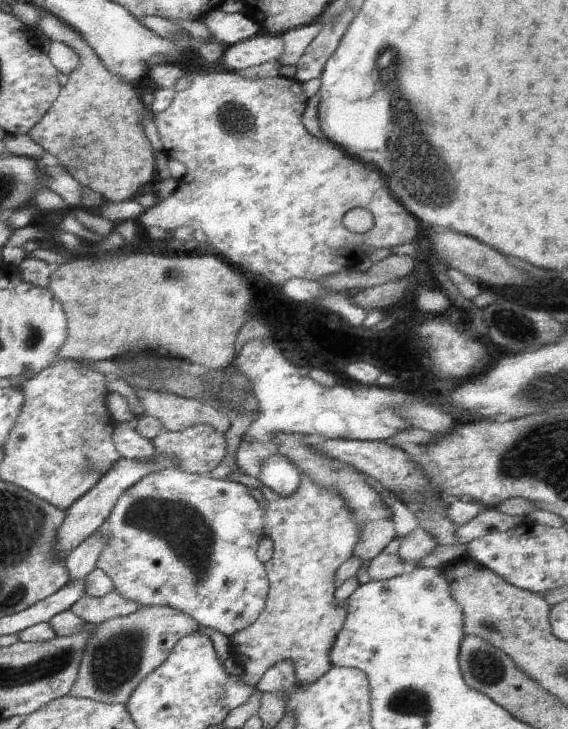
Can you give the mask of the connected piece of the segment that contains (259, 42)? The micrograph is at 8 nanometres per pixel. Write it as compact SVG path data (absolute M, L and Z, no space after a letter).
M260 32L256 36L225 48L222 56L228 69L238 73L248 66L278 61L284 49L283 35Z

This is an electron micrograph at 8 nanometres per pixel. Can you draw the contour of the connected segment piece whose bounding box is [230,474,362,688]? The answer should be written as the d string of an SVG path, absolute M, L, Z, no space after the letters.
M301 474L300 485L292 496L278 496L268 486L263 486L260 490L266 500L265 506L261 506L264 510L264 534L273 540L274 554L264 564L269 590L262 613L250 626L234 632L230 637L235 657L248 670L239 678L242 678L244 684L257 688L259 680L270 666L282 660L290 660L296 669L298 685L308 688L331 669L330 650L342 630L349 602L349 600L338 602L334 598L334 592L338 588L334 582L336 570L354 555L354 548L362 538L362 522L358 522L356 514L352 512L350 506L346 506L340 494L312 482L308 474Z

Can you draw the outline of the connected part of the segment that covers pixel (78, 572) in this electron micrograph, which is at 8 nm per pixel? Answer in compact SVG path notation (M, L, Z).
M98 530L67 554L63 565L70 580L83 580L87 574L96 569L98 557L106 543L107 539L101 534L101 530Z

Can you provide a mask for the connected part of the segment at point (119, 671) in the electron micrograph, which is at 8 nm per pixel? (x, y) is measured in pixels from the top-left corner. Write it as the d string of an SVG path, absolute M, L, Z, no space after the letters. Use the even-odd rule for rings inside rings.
M168 605L140 606L128 616L92 625L93 635L78 664L76 683L69 695L125 706L140 682L166 660L173 646L198 628L198 622L191 616Z

